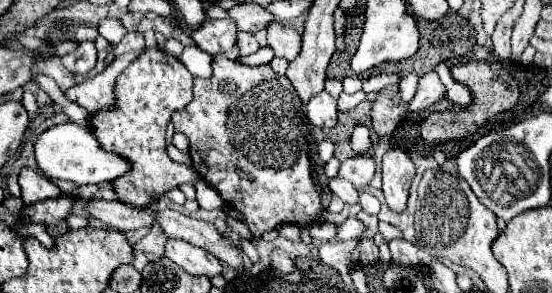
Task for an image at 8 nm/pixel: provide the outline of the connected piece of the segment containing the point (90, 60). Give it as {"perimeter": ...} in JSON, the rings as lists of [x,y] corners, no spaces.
{"perimeter":[[[92,41],[80,43],[80,47],[74,53],[62,57],[62,63],[72,73],[88,73],[96,65],[96,49],[94,49],[94,43]]]}

